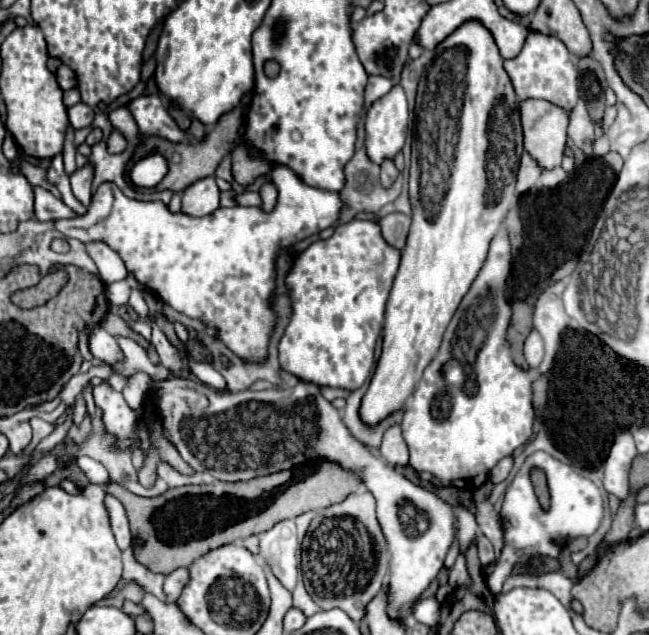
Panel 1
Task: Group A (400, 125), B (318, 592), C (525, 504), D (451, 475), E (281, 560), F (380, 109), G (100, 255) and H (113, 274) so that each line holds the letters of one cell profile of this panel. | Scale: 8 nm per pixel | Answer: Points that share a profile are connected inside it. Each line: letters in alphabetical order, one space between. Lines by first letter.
A F
B
C
D
E
G H

